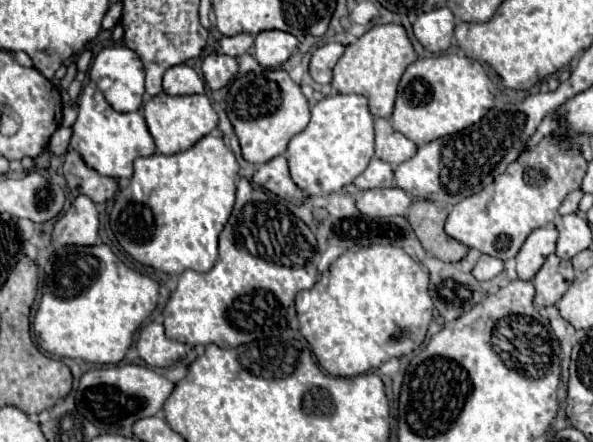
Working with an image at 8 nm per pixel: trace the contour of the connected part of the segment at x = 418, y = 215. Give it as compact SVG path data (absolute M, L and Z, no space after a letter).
M414 201L406 213L406 219L420 239L424 251L432 257L454 263L466 255L468 247L444 233L446 211L442 207L436 207L430 201Z

